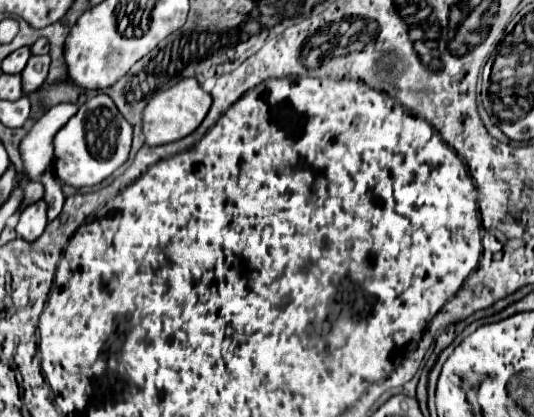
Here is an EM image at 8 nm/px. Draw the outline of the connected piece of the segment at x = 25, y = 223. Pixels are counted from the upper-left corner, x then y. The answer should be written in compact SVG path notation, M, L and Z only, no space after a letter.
M40 199L36 203L26 205L20 211L20 219L18 219L18 225L16 225L16 233L20 237L24 237L26 241L34 241L36 237L42 235L46 223L48 223L48 217L46 217L46 201Z

